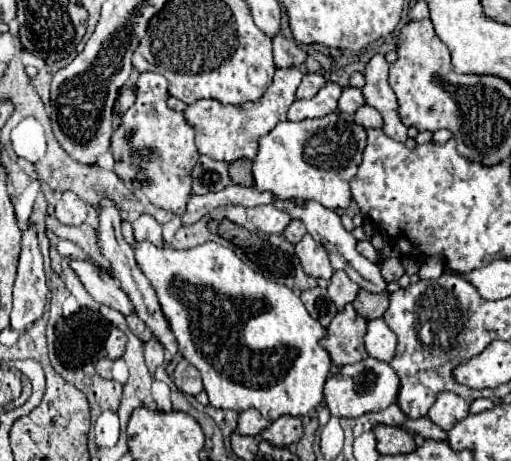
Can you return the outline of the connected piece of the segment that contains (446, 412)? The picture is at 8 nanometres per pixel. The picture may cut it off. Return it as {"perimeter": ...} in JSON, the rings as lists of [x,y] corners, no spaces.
{"perimeter":[[[442,392],[432,404],[428,418],[442,430],[450,430],[456,422],[468,416],[468,404],[454,392]]]}

